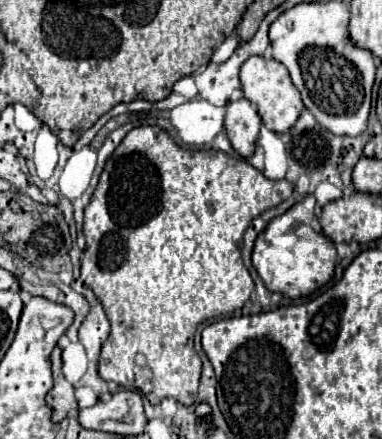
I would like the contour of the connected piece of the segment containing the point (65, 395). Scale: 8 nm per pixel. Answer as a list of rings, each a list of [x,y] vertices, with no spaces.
[[[60,346],[52,350],[52,372],[54,372],[54,388],[46,394],[46,406],[52,410],[52,422],[62,422],[70,410],[76,410],[76,398],[74,398],[74,386],[62,374]]]

